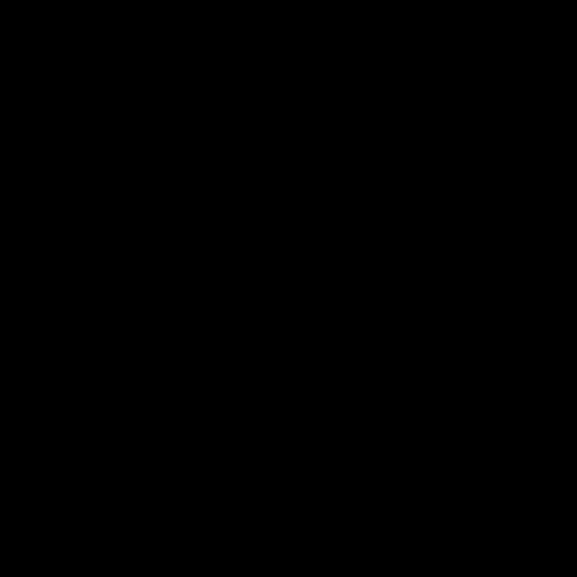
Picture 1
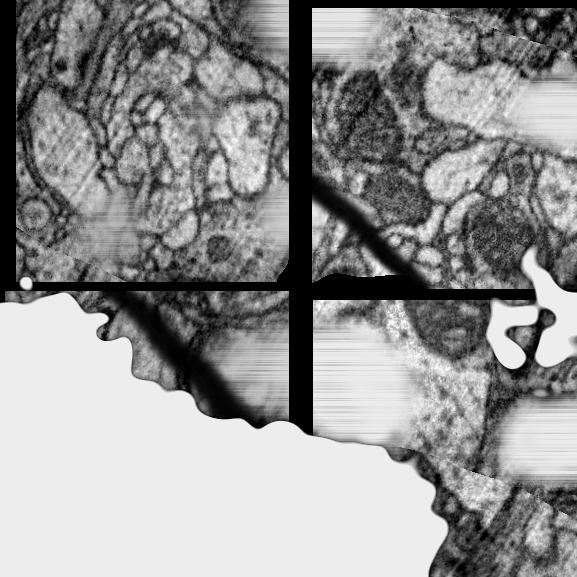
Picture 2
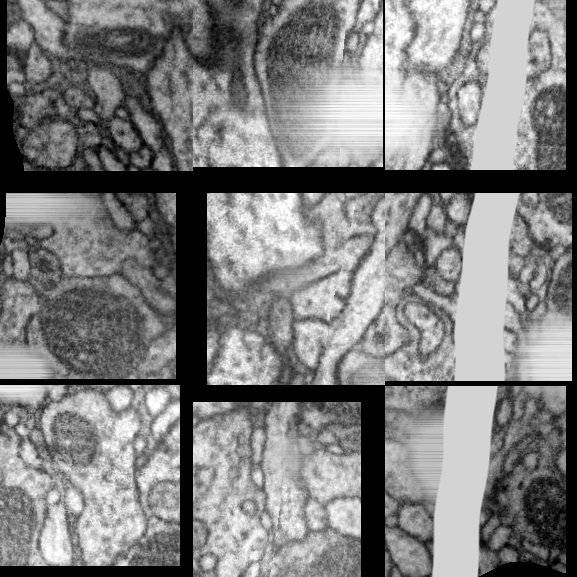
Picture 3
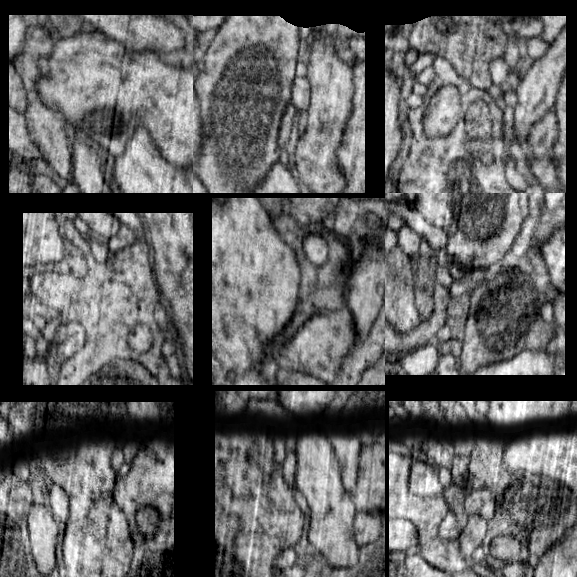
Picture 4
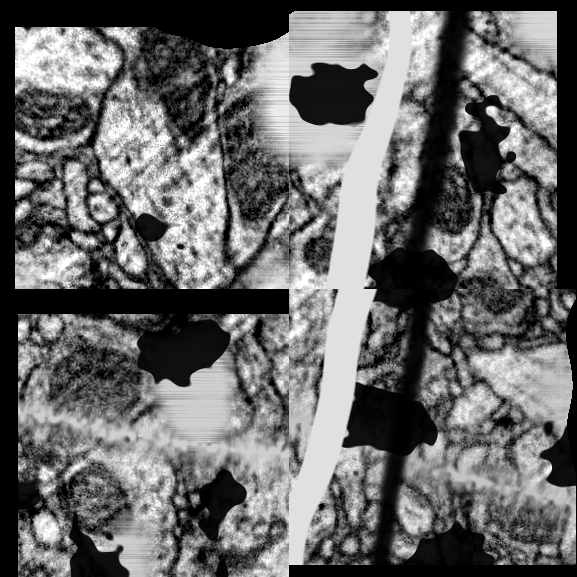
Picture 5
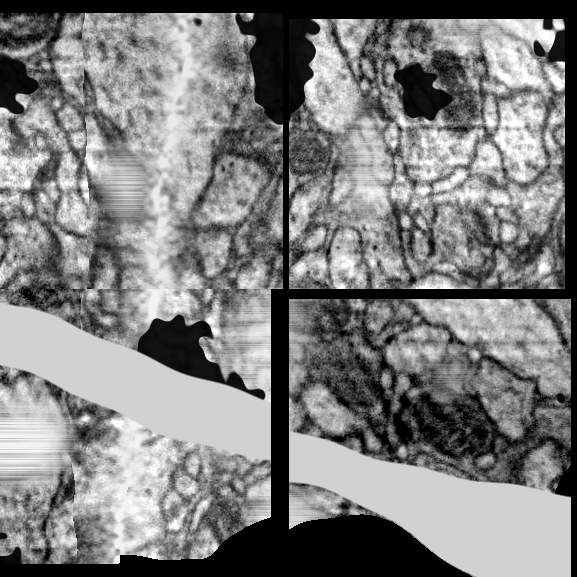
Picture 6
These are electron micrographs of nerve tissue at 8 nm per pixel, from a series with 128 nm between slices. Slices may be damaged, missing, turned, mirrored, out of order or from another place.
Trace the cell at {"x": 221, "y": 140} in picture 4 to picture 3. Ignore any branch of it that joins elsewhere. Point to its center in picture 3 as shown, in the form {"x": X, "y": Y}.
{"x": 300, "y": 55}

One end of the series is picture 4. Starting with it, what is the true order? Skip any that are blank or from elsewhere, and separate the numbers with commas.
4, 3, 5, 6, 2

